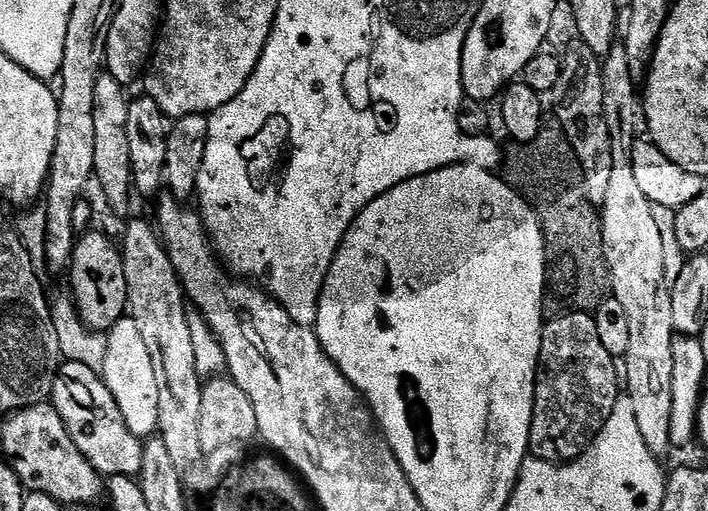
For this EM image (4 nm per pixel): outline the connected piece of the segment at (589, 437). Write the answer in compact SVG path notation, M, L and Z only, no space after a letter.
M574 310L569 316L549 319L544 329L541 346L542 361L542 407L535 413L531 425L530 452L536 460L567 462L576 460L591 446L605 421L611 416L616 400L622 395L622 376L616 373L617 361L610 350L602 344L595 325L595 315L587 311Z

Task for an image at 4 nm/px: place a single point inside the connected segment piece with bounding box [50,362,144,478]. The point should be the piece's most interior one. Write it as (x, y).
(90, 413)

